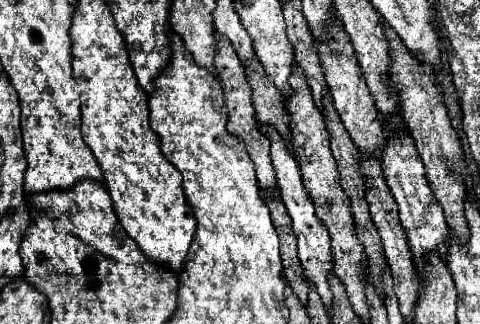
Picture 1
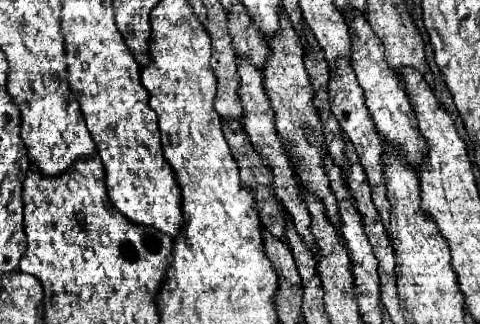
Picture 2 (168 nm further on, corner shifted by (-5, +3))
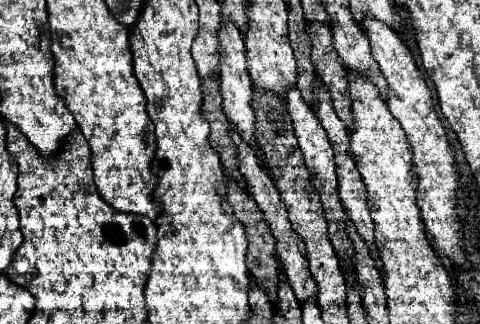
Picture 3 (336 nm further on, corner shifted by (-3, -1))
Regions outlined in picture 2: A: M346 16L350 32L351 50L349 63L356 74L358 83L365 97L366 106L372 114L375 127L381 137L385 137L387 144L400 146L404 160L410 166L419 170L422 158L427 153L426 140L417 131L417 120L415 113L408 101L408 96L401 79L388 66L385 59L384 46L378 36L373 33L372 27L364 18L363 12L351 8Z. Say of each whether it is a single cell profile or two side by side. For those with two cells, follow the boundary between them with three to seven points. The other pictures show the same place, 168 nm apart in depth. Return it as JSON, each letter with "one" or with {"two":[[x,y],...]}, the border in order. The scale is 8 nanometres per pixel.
{"A":"one"}

